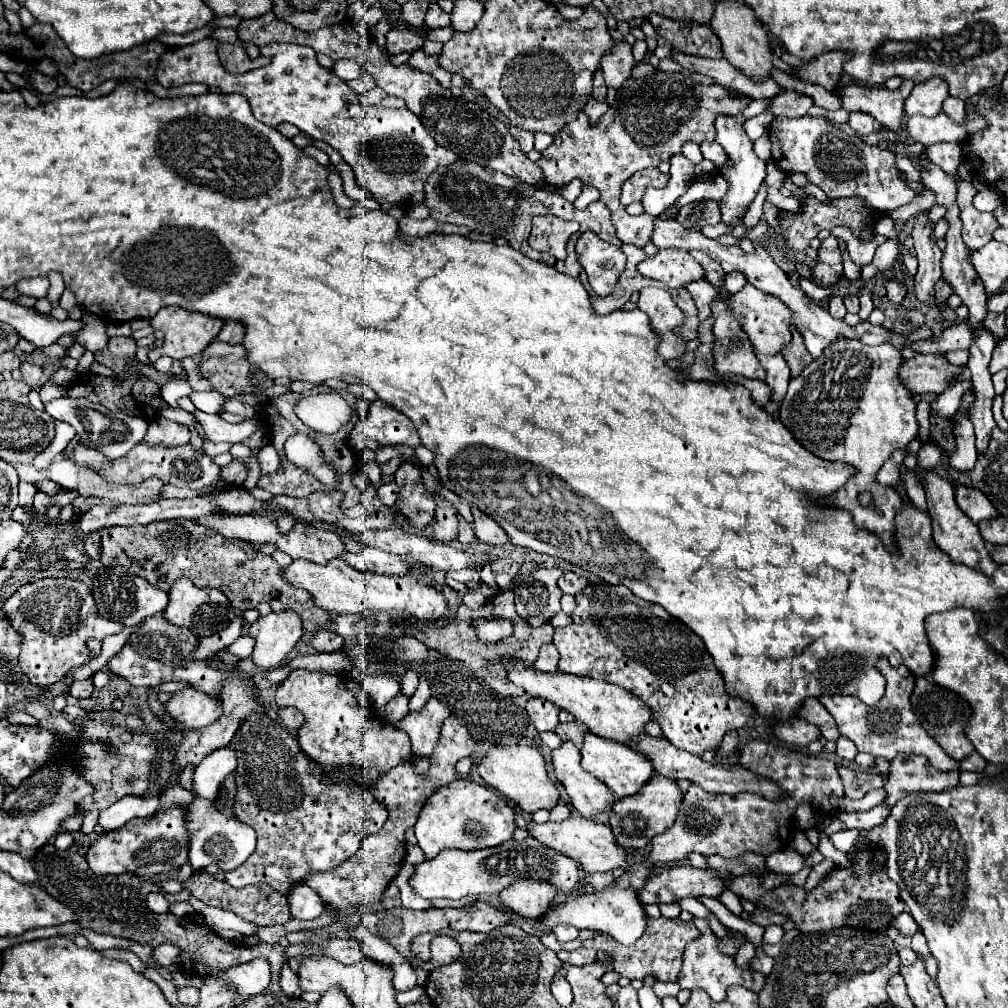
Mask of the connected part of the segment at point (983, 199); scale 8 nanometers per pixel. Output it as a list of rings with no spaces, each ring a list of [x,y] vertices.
[[[985,187],[975,195],[975,207],[979,211],[993,211],[1001,201],[1003,201],[1001,195],[993,187]]]

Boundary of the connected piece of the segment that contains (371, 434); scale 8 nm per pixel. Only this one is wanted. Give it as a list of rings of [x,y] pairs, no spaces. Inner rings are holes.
[[[373,401],[371,411],[365,419],[359,421],[359,429],[363,429],[365,437],[381,443],[381,445],[407,445],[417,447],[421,439],[403,413],[395,411],[391,405],[383,401]]]

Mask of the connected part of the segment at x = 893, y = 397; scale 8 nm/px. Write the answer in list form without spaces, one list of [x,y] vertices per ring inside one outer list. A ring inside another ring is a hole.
[[[837,339],[801,375],[789,381],[789,391],[779,409],[781,423],[807,451],[825,461],[843,461],[855,467],[855,475],[847,485],[815,499],[815,503],[849,511],[855,525],[875,533],[891,553],[897,553],[895,517],[903,509],[903,499],[893,487],[879,485],[875,475],[895,449],[907,447],[917,437],[917,405],[897,375],[901,361],[899,349],[891,347],[891,343],[867,347],[855,339]],[[863,491],[873,495],[877,511],[883,513],[881,517],[873,507],[859,505],[857,497]]]

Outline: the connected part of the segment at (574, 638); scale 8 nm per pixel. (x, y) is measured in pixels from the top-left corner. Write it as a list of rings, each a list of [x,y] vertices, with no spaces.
[[[587,585],[579,595],[575,595],[575,603],[573,621],[567,627],[557,629],[553,637],[561,655],[559,669],[563,673],[601,679],[631,691],[653,709],[655,721],[673,745],[699,757],[707,749],[717,747],[727,731],[739,729],[749,721],[753,705],[725,691],[723,675],[717,671],[711,655],[707,655],[703,639],[685,627],[685,623],[671,617],[663,607],[637,599],[623,585]]]

